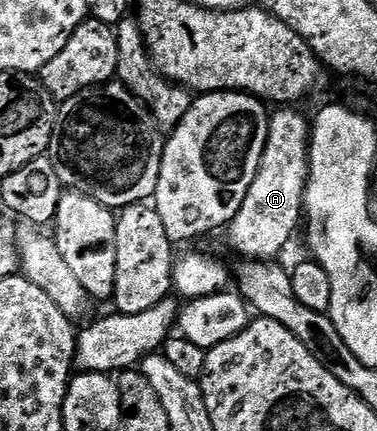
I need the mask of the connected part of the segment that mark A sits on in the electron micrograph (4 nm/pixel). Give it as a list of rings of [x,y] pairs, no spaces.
[[[278,108],[270,115],[268,144],[260,160],[260,172],[240,204],[240,212],[230,222],[230,238],[243,250],[243,255],[254,260],[274,260],[290,242],[294,233],[299,233],[306,205],[306,185],[310,175],[310,132],[308,118],[297,114],[294,108]]]

